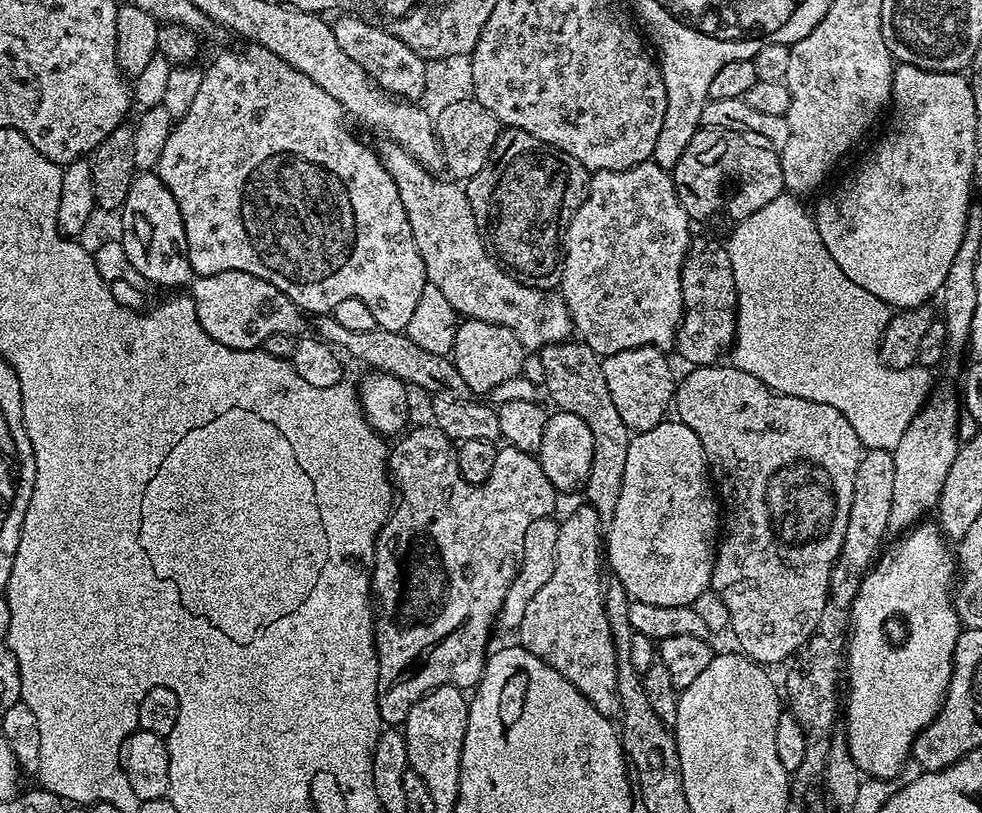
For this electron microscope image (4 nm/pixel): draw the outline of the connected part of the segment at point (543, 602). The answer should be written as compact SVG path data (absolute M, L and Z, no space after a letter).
M587 502L581 503L576 516L570 517L569 520L559 521L556 553L552 556L554 575L542 585L542 590L538 590L538 594L534 594L534 598L530 598L530 606L526 606L526 615L523 616L518 629L518 635L520 635L518 644L519 647L530 650L530 654L542 658L542 662L554 666L554 670L558 670L558 674L562 674L566 682L573 684L590 701L594 710L598 710L598 714L616 718L620 715L618 666L614 642L610 634L610 622L606 618L604 609L605 581L600 580L602 521L599 514Z

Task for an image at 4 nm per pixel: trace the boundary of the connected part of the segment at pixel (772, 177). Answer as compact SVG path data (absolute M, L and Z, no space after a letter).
M700 127L690 138L682 158L670 169L670 175L678 202L682 202L682 210L693 221L708 220L725 212L732 222L739 222L786 192L777 153L753 146L744 136L721 128Z

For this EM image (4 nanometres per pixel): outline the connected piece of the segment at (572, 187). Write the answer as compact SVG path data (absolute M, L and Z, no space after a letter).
M505 127L486 166L469 178L463 189L468 195L480 236L496 263L509 276L522 282L522 286L556 290L562 278L562 237L586 198L589 179L588 169L578 162L578 158L534 138L534 134L526 134L526 130Z

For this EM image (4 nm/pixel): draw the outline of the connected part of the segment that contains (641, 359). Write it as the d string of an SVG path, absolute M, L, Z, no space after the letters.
M635 348L610 354L600 361L602 374L606 374L610 398L622 422L626 422L633 433L645 432L658 426L673 407L678 380L672 377L672 368L664 356L667 355L658 348Z

